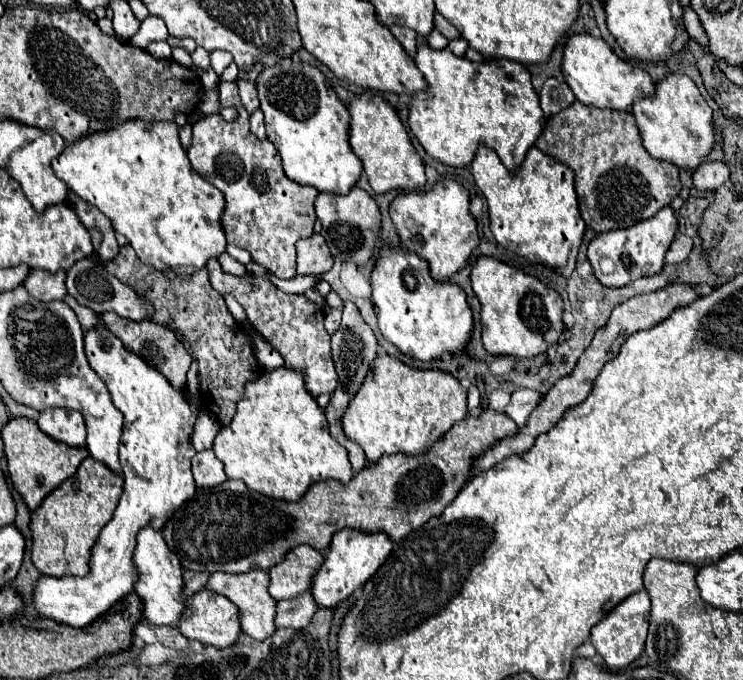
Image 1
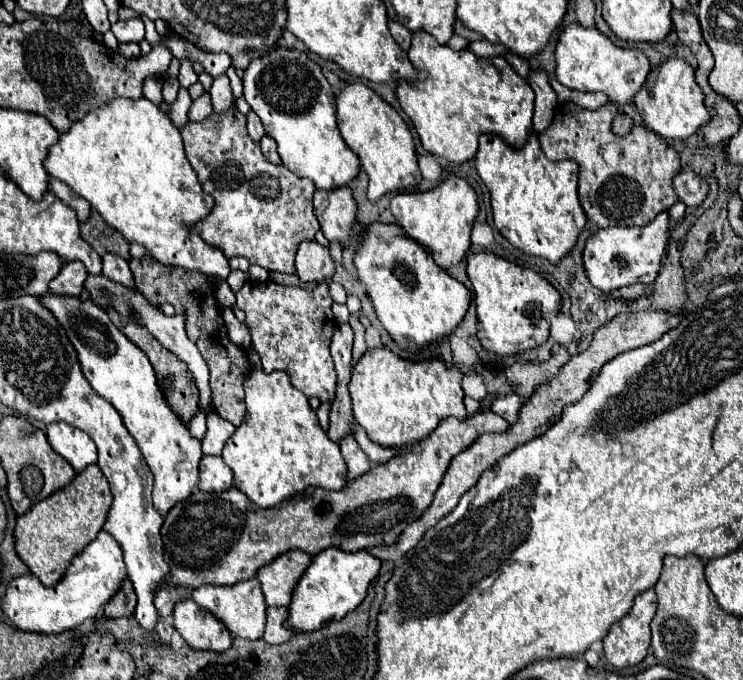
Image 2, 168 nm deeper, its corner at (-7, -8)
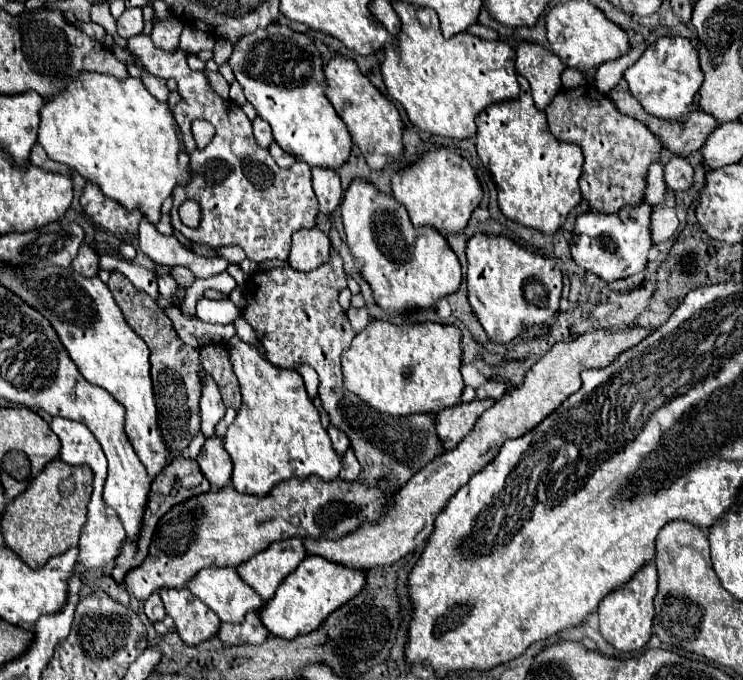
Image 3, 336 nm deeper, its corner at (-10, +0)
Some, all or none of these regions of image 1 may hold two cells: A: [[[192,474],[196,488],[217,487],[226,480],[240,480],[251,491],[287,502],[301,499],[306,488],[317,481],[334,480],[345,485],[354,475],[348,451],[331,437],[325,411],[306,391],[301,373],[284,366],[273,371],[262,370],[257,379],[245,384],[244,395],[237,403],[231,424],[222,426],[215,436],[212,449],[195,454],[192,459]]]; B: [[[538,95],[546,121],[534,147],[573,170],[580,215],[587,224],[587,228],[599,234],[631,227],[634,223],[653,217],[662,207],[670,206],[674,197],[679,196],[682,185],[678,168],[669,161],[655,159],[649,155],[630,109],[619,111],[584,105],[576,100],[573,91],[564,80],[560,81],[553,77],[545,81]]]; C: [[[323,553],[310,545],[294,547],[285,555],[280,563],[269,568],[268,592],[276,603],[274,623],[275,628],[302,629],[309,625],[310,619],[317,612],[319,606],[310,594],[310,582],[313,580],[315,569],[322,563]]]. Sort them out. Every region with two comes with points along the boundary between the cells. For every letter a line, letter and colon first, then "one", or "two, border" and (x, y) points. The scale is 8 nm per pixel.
A: two, border (212, 447), (214, 454), (223, 464), (223, 470), (228, 479)
B: two, border (575, 100), (563, 110), (559, 110), (546, 118)
C: two, border (309, 592), (302, 592), (291, 598), (277, 601)

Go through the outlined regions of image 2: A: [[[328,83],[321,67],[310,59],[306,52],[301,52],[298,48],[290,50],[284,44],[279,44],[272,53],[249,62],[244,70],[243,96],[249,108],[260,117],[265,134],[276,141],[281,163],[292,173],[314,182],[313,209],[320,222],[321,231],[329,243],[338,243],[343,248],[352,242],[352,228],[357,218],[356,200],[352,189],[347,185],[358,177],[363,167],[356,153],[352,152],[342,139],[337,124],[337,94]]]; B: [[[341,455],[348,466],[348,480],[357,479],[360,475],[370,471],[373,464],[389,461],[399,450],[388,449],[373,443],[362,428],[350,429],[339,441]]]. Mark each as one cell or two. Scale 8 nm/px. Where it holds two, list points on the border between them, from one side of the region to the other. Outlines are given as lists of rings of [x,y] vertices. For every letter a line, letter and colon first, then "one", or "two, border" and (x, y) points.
A: two, border (346, 186), (339, 186), (330, 190), (315, 190)
B: two, border (354, 428), (355, 439), (373, 463)

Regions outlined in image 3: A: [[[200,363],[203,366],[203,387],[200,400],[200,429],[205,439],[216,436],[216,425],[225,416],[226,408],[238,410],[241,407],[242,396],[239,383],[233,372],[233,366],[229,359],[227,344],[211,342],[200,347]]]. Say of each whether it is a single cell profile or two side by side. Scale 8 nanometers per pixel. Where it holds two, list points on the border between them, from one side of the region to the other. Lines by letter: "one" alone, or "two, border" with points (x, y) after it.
A: two, border (204, 372), (214, 381), (221, 400), (226, 407)

